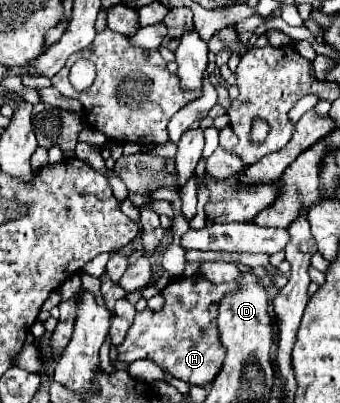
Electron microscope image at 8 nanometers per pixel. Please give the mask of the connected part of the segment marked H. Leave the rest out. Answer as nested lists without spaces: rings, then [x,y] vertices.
[[[179,276],[169,282],[163,290],[165,306],[159,312],[151,312],[145,308],[135,314],[135,322],[125,336],[125,342],[117,346],[117,354],[121,362],[133,362],[139,358],[151,358],[163,370],[169,370],[175,378],[181,378],[189,384],[205,386],[209,384],[225,358],[225,350],[219,342],[217,332],[217,306],[225,292],[237,288],[237,282],[227,282],[221,286],[213,286],[207,280],[193,280],[201,276]]]

